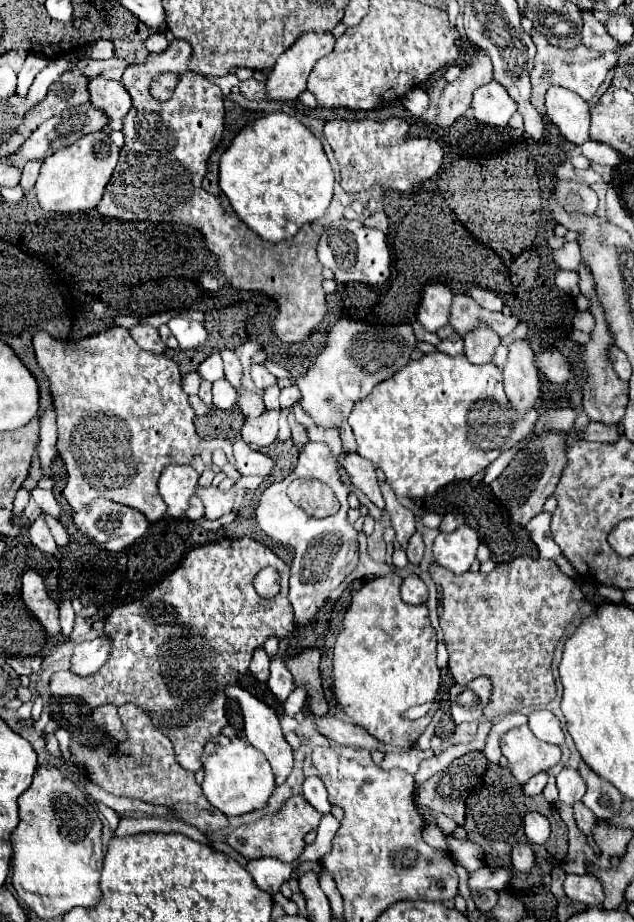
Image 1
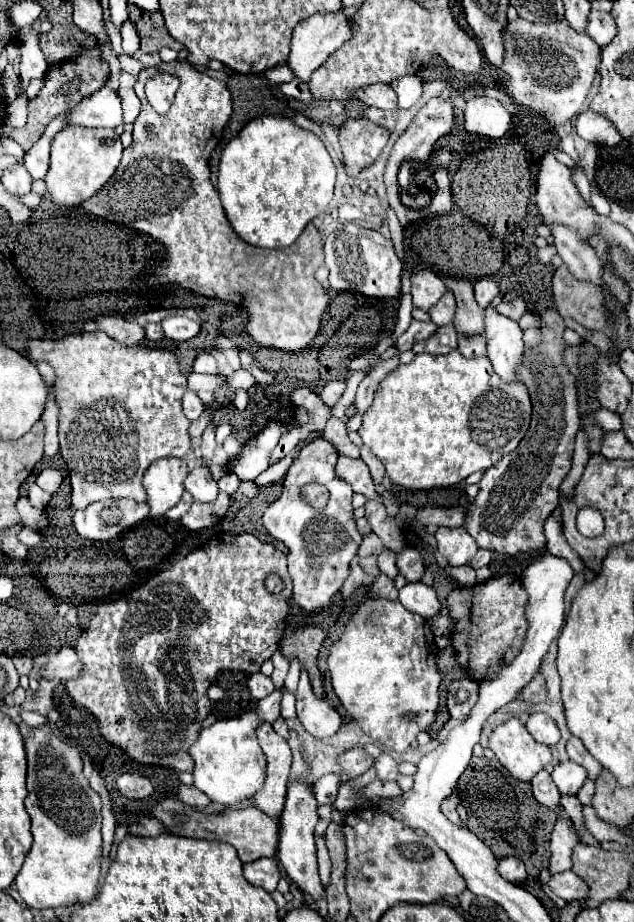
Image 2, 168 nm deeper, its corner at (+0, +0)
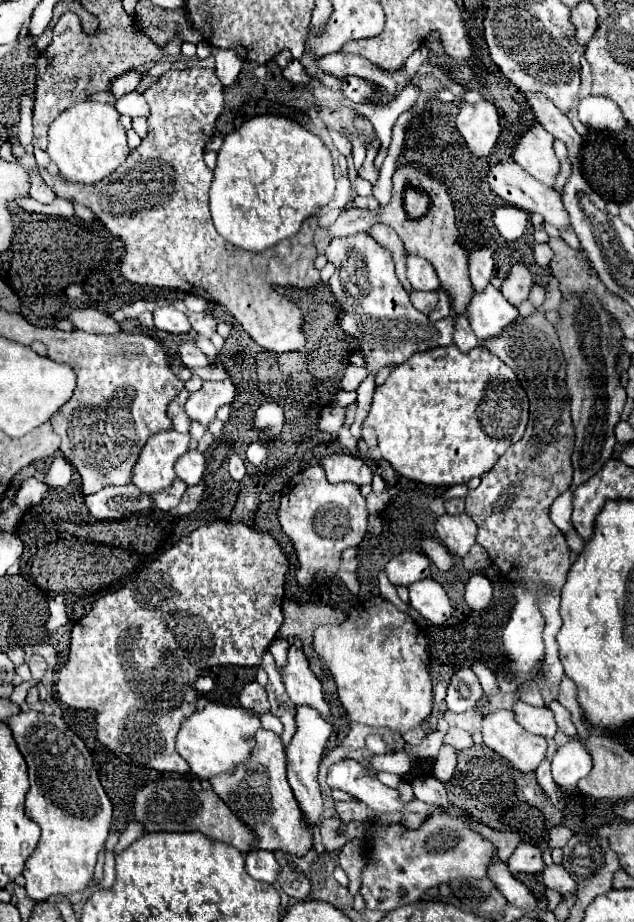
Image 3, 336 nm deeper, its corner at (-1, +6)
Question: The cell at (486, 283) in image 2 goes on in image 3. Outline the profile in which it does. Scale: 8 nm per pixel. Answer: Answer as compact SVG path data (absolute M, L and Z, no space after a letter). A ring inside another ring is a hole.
M476 246L468 256L468 276L474 290L482 290L488 282L492 270L492 250L486 246Z

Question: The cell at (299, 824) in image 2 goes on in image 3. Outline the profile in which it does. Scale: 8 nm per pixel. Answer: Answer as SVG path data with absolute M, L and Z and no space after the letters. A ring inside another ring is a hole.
M294 706L296 710L296 734L292 736L290 744L286 746L286 766L288 766L288 782L294 790L294 796L304 812L306 822L312 826L318 822L320 814L322 814L322 794L320 794L320 786L316 780L318 774L318 764L322 760L322 750L326 746L326 740L332 732L332 726L320 716L320 712L316 712L314 708L308 706Z

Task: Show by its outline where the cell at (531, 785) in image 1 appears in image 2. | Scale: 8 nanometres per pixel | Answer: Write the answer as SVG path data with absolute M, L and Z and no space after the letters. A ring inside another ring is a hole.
M541 770L539 774L535 774L535 778L531 780L531 790L539 804L543 804L547 808L555 808L559 804L557 786L553 784L551 774L547 770Z

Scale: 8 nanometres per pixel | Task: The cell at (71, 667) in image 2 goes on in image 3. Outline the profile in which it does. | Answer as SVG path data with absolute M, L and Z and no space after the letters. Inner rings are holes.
M32 656L28 666L30 666L30 672L32 672L32 678L34 680L42 680L42 676L46 672L46 660L42 656Z

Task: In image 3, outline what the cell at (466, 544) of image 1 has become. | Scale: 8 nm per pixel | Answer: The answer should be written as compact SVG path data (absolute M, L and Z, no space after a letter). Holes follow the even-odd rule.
M444 514L436 522L436 534L454 556L466 556L476 540L476 524L468 514Z

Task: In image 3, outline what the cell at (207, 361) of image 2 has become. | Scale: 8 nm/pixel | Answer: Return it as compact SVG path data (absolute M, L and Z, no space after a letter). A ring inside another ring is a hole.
M184 342L184 344L180 344L178 356L180 356L180 360L182 360L186 366L190 366L190 368L206 368L206 364L208 364L206 356L194 346L194 342Z

